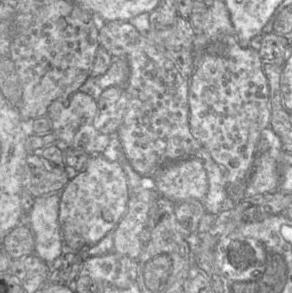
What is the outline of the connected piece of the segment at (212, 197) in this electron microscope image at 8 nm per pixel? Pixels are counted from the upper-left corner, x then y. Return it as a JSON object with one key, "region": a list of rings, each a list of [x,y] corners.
{"region":[[[201,149],[194,157],[199,158],[204,166],[208,178],[208,192],[202,200],[207,213],[217,215],[223,209],[230,209],[227,206],[227,182],[222,167],[217,164],[209,151]]]}

